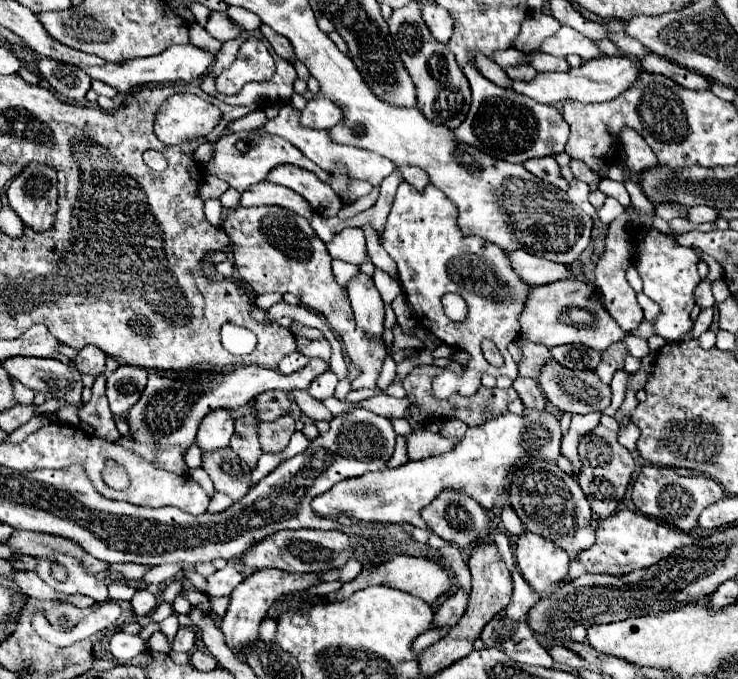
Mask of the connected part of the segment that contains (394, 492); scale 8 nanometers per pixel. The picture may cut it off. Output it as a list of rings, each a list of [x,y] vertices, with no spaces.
[[[526,411],[524,417],[506,413],[498,419],[486,421],[480,427],[470,427],[464,439],[448,453],[408,461],[396,469],[384,467],[382,471],[340,481],[328,493],[316,497],[316,501],[312,501],[312,509],[320,517],[330,519],[348,515],[366,523],[410,523],[424,529],[426,523],[420,513],[426,505],[430,505],[430,501],[444,491],[464,491],[486,511],[492,511],[494,507],[502,505],[516,469],[520,469],[524,461],[530,461],[532,457],[556,461],[560,457],[560,439],[560,423],[552,413]]]

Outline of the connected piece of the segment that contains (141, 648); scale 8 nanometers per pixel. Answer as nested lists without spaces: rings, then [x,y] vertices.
[[[118,631],[112,639],[110,639],[110,653],[116,659],[134,659],[136,655],[144,653],[148,649],[148,641],[144,641],[140,635],[130,635],[130,633],[122,633]]]

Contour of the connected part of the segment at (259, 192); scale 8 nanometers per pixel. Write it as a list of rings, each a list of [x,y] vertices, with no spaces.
[[[256,183],[252,187],[248,187],[242,197],[240,197],[240,205],[242,207],[258,207],[258,205],[280,205],[284,209],[290,209],[294,213],[312,219],[314,210],[309,203],[298,195],[296,191],[282,187],[282,185],[274,185],[274,183]]]

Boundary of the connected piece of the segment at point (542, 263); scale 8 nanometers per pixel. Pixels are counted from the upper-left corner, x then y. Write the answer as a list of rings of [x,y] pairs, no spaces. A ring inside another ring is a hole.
[[[526,251],[508,253],[508,261],[514,273],[528,285],[546,285],[560,279],[568,279],[568,271],[562,263],[554,263]]]

